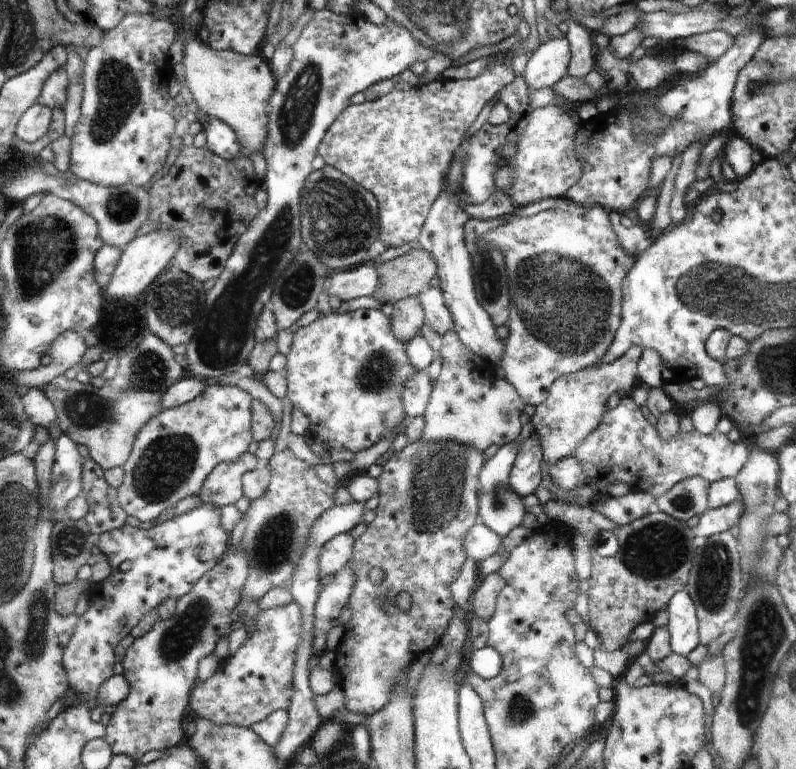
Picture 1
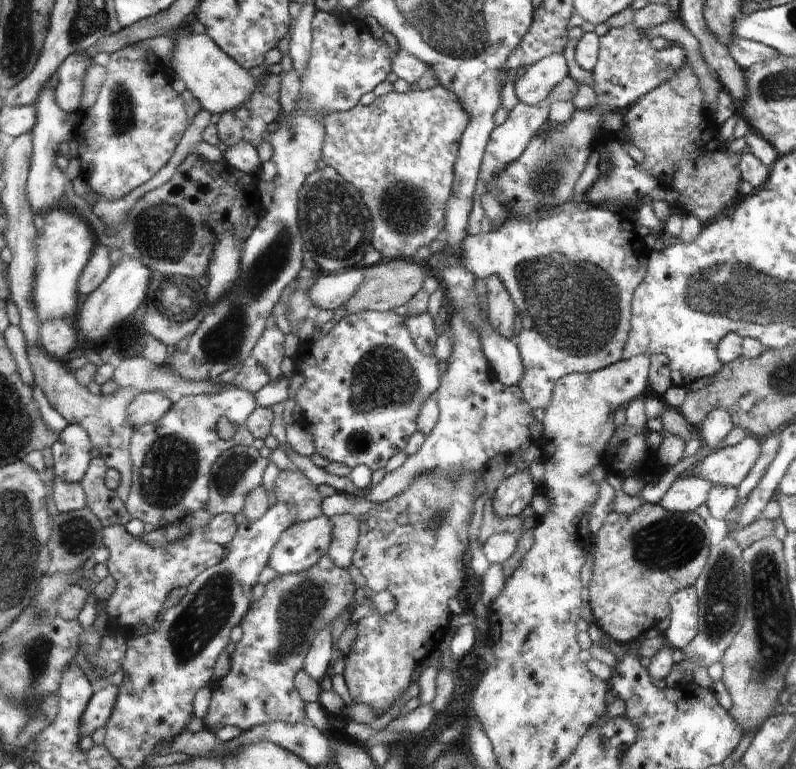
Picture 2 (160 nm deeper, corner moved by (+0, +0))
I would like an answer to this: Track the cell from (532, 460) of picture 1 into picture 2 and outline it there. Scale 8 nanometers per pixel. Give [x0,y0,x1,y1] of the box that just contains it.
[493,468,540,518]

